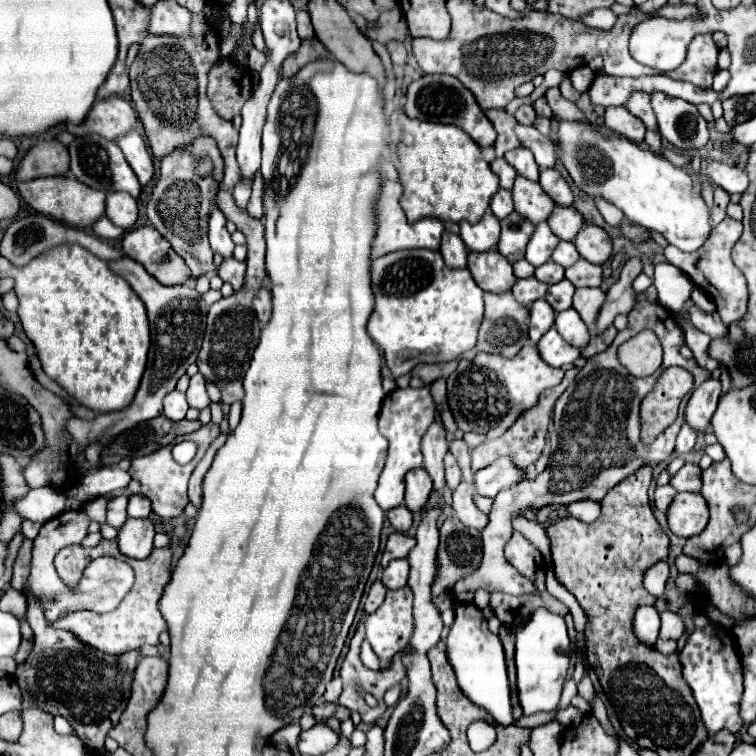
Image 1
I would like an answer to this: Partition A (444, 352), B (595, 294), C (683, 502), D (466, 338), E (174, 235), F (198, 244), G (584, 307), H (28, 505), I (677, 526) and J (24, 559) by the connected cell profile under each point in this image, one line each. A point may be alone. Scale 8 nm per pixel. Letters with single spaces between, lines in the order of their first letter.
A D
B G
C I
E F
H
J

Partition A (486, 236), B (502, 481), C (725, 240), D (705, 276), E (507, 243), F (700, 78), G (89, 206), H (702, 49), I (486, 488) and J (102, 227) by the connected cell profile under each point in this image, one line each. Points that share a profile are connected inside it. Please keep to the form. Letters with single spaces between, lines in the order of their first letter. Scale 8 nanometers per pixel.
A
B I
C D
E
F H
G
J

